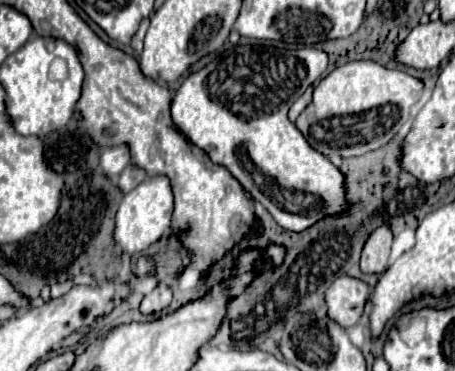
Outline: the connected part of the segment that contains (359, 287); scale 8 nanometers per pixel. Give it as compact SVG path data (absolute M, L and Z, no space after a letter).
M343 274L325 292L327 316L339 326L353 326L363 318L367 298L369 286L359 278Z

